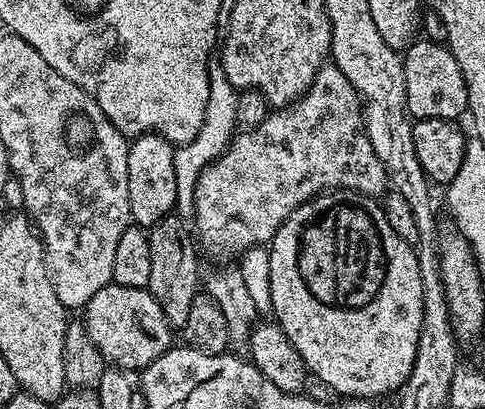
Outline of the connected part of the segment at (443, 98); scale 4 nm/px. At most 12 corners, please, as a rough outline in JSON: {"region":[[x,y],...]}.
{"region":[[445,45],[405,50],[404,91],[414,121],[457,122],[468,87]]}

